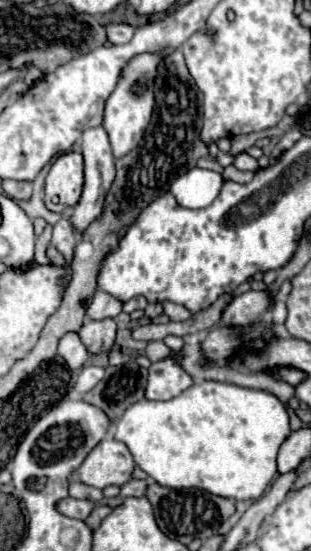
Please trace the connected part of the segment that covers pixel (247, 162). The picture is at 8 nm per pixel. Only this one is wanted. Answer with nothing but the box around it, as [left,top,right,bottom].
[235,152,259,170]

